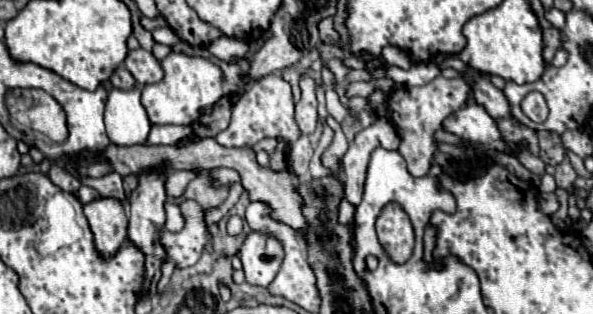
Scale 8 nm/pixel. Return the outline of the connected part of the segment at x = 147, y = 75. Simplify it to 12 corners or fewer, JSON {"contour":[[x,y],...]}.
{"contour":[[142,48],[124,64],[140,86],[160,82],[160,62]]}

